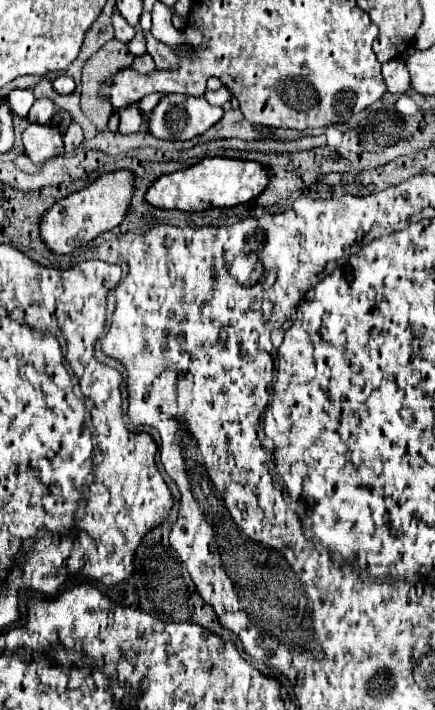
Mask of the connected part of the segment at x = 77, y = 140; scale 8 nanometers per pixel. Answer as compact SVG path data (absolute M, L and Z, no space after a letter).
M71 123L67 133L63 135L63 141L65 141L65 153L71 153L73 149L77 149L81 145L81 141L83 141L81 127L77 123Z

